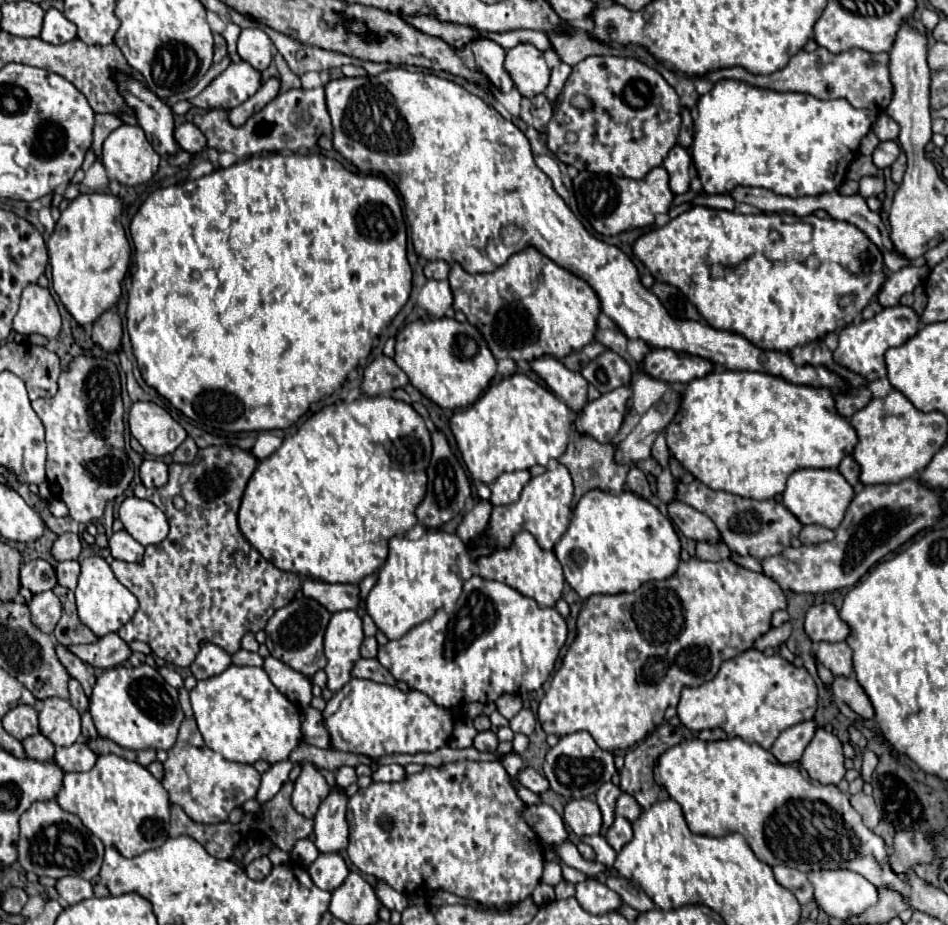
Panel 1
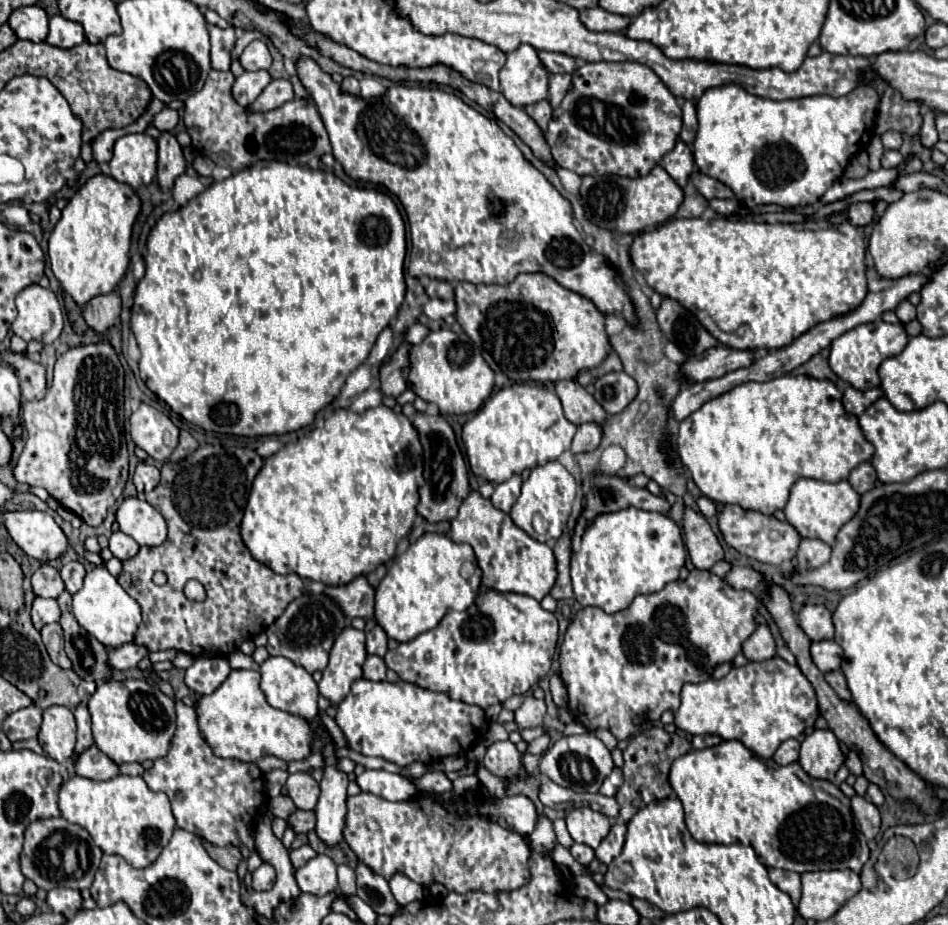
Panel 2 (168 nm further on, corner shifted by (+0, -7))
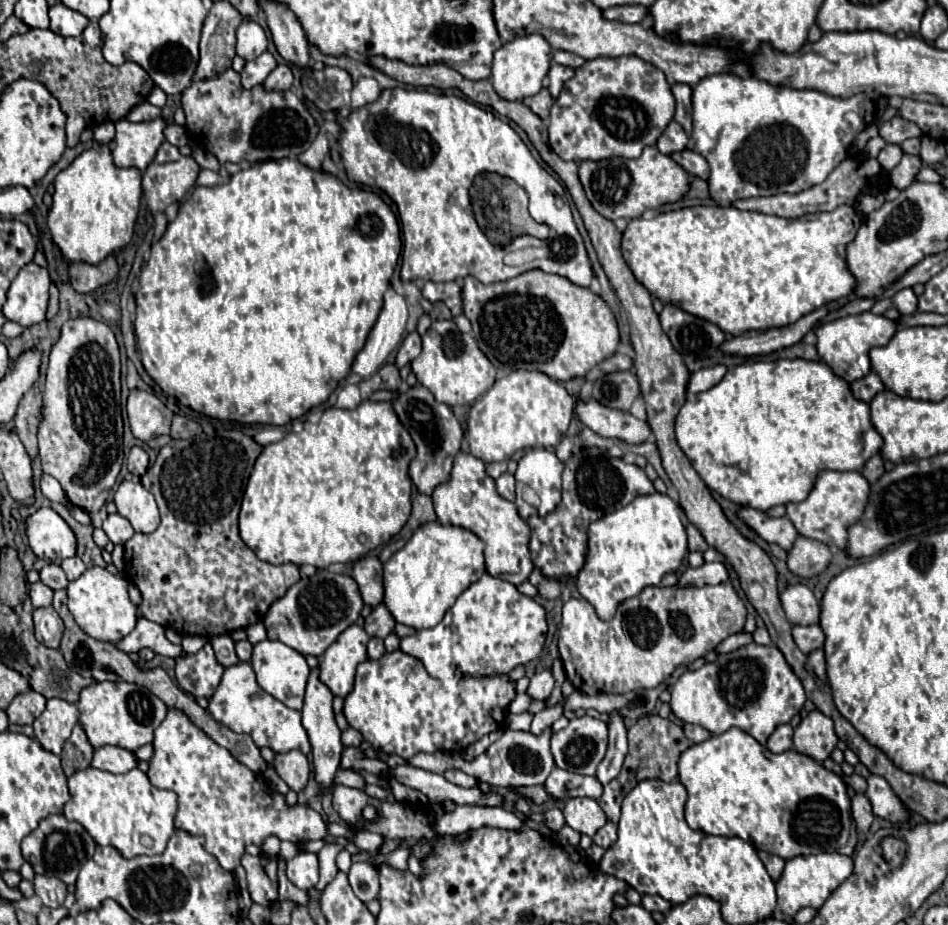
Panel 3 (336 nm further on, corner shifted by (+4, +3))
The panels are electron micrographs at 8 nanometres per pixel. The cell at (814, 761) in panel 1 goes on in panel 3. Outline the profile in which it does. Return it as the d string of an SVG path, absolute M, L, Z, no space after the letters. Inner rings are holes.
M818 710L806 714L794 730L794 748L818 762L830 758L836 742L838 736L834 732L834 722Z

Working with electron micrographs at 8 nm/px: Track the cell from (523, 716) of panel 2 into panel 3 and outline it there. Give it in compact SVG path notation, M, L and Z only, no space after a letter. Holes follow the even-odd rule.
M544 668L544 670L540 670L540 672L536 672L532 676L530 686L528 686L528 694L534 700L546 700L552 690L554 690L554 674L552 674L552 668Z

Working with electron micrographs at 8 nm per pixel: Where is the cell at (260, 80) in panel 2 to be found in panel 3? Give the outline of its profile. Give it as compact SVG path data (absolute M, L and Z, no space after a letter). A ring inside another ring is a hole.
M270 52L260 54L258 58L246 62L244 70L242 70L242 86L244 88L254 88L258 84L262 84L266 80L266 76L276 68L276 60Z

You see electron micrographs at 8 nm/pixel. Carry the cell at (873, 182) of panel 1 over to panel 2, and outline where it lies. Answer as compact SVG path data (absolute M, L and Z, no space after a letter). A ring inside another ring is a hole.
M874 136L868 144L868 154L870 154L870 170L878 170L880 168L880 158L882 158L882 152L884 152L884 146L880 142L878 136Z

